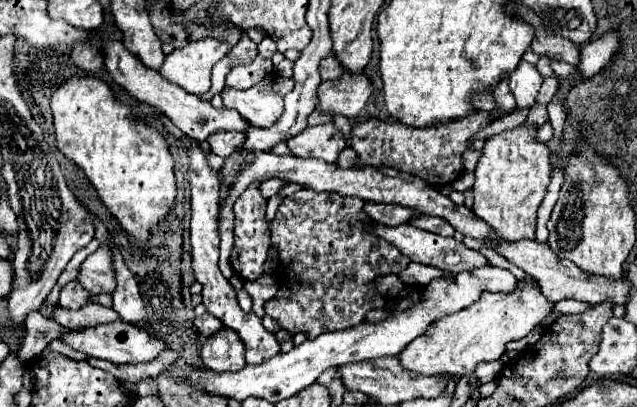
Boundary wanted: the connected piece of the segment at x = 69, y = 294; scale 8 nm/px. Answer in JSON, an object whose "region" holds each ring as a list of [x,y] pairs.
{"region":[[[70,282],[60,288],[60,306],[78,310],[82,304],[88,302],[90,292],[86,292],[78,282]]]}

